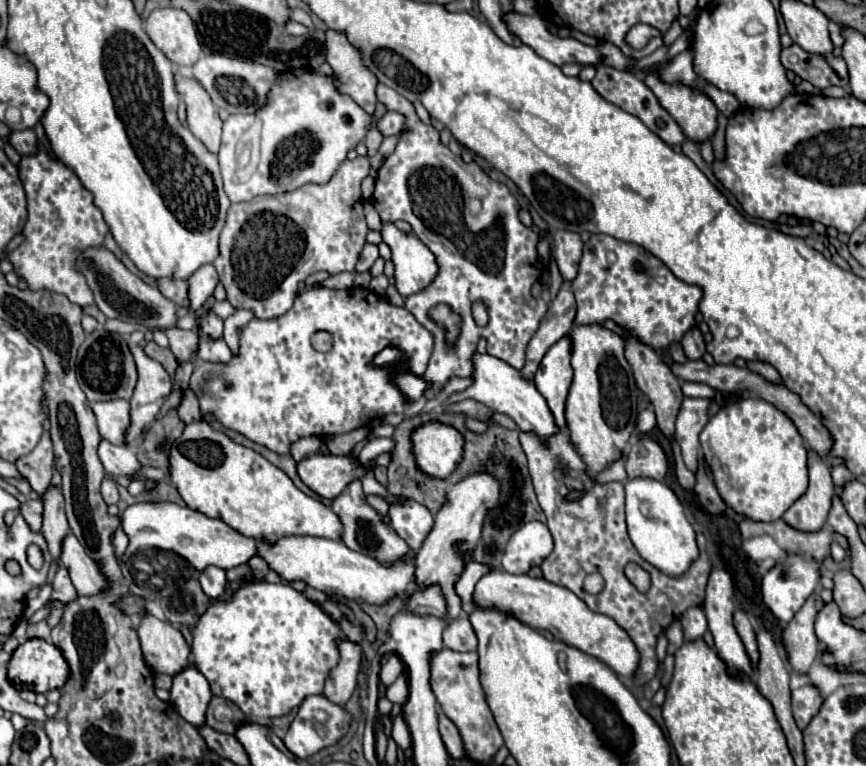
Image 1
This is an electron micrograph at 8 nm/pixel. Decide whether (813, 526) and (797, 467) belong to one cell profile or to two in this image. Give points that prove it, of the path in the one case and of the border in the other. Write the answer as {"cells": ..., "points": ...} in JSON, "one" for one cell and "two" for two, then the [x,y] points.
{"cells":"two","points":[[782,519],[782,517],[785,515],[785,512],[787,512],[787,510],[789,510],[789,508],[807,491],[809,485],[809,450]]}

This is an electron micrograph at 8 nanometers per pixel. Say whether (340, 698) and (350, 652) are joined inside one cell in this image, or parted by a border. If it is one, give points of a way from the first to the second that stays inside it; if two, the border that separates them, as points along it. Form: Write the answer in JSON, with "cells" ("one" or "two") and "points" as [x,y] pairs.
{"cells":"one","points":[[355,661]]}

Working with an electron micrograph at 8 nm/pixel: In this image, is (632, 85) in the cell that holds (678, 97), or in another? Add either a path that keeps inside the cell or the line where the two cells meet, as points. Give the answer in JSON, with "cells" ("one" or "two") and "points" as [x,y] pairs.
{"cells":"two","points":[[643,76],[645,84],[652,88],[663,108],[679,124],[686,139]]}

